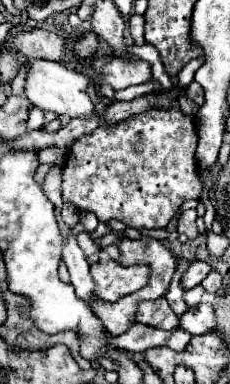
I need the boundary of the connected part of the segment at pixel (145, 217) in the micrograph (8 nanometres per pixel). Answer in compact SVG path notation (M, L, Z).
M179 103L171 111L155 107L155 111L143 111L113 127L97 127L91 135L77 139L67 153L63 165L63 199L95 213L101 223L117 219L135 229L165 229L183 201L201 197L203 187L195 159L197 139L195 121L181 111Z

